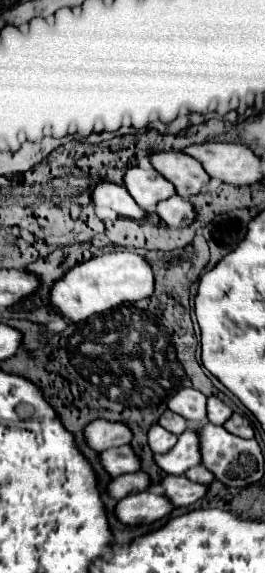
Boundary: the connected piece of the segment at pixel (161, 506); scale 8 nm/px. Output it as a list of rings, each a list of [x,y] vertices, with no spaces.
[[[142,491],[120,499],[114,507],[114,515],[124,525],[150,525],[166,517],[172,509],[174,507],[166,503],[162,495]]]

